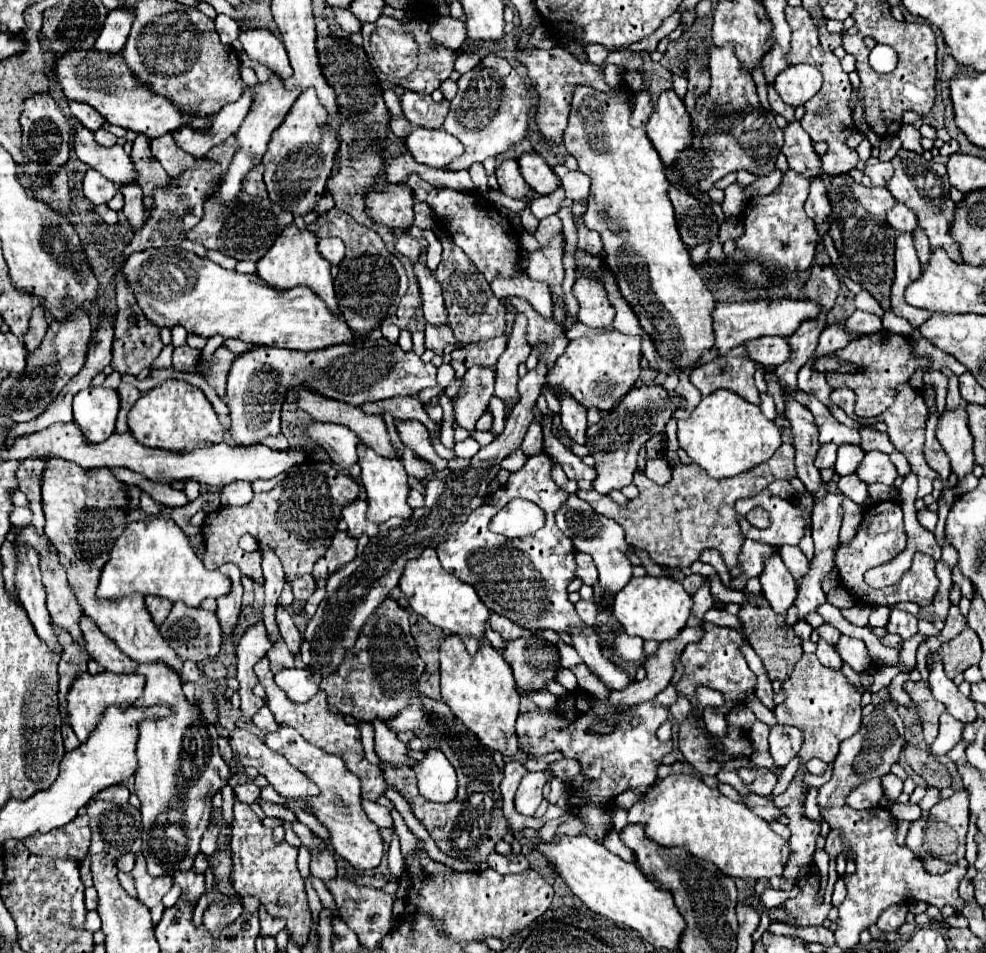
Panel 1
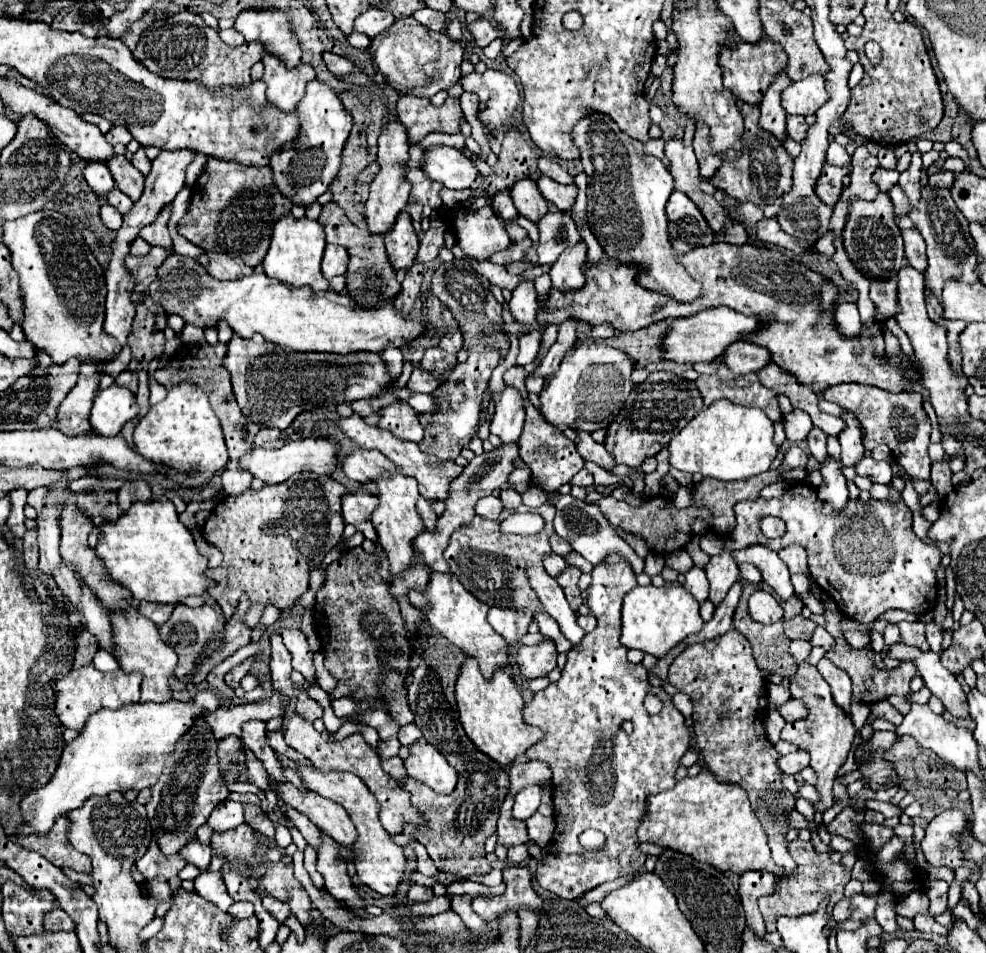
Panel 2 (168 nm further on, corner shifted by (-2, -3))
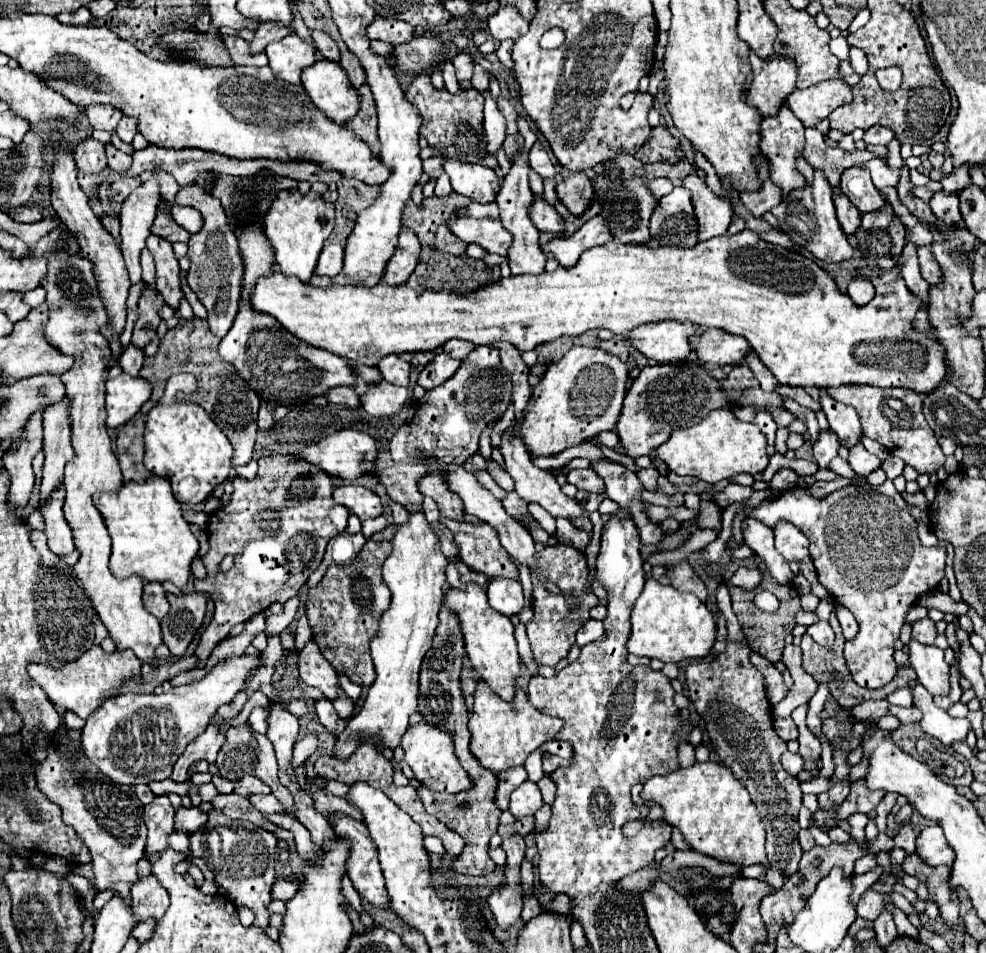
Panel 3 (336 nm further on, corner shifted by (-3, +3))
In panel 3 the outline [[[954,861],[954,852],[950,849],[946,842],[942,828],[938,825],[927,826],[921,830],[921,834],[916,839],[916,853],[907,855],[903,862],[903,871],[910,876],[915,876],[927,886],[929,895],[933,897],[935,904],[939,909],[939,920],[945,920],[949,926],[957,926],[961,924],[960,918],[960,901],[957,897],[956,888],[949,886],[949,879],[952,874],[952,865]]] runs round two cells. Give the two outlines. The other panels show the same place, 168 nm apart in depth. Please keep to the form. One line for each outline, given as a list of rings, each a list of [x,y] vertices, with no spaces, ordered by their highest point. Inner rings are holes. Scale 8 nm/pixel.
[[[936,824],[921,830],[916,839],[916,853],[929,867],[953,865],[954,852],[947,844],[942,828]]]
[[[912,853],[904,858],[903,871],[910,876],[915,876],[927,886],[929,895],[933,897],[939,909],[939,920],[945,920],[949,926],[961,924],[960,901],[957,897],[956,888],[949,886],[949,879],[952,874],[952,867],[938,866],[929,867],[922,863],[917,853]]]

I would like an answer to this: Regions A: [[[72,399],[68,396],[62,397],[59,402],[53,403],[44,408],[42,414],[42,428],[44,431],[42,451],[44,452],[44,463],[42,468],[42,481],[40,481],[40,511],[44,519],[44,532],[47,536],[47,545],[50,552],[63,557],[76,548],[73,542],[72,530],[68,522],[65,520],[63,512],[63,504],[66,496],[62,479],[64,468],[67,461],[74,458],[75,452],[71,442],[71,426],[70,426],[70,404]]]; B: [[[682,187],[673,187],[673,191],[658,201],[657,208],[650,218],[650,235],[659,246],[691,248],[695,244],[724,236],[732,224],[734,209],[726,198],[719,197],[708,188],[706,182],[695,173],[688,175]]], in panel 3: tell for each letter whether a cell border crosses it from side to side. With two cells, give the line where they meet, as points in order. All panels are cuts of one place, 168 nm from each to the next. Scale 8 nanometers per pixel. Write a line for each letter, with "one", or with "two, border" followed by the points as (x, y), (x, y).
A: two, border (62, 485), (49, 493), (40, 505)
B: two, border (682, 187), (684, 186), (690, 194), (697, 222), (698, 240)

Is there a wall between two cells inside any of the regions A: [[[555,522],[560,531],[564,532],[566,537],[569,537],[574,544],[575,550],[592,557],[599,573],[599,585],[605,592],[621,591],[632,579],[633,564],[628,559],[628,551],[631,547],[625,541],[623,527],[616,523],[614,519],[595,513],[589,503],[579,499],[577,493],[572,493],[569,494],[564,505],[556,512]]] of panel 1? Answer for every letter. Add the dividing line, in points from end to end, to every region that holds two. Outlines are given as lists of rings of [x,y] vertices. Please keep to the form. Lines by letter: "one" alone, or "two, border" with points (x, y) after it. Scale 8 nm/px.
A: one

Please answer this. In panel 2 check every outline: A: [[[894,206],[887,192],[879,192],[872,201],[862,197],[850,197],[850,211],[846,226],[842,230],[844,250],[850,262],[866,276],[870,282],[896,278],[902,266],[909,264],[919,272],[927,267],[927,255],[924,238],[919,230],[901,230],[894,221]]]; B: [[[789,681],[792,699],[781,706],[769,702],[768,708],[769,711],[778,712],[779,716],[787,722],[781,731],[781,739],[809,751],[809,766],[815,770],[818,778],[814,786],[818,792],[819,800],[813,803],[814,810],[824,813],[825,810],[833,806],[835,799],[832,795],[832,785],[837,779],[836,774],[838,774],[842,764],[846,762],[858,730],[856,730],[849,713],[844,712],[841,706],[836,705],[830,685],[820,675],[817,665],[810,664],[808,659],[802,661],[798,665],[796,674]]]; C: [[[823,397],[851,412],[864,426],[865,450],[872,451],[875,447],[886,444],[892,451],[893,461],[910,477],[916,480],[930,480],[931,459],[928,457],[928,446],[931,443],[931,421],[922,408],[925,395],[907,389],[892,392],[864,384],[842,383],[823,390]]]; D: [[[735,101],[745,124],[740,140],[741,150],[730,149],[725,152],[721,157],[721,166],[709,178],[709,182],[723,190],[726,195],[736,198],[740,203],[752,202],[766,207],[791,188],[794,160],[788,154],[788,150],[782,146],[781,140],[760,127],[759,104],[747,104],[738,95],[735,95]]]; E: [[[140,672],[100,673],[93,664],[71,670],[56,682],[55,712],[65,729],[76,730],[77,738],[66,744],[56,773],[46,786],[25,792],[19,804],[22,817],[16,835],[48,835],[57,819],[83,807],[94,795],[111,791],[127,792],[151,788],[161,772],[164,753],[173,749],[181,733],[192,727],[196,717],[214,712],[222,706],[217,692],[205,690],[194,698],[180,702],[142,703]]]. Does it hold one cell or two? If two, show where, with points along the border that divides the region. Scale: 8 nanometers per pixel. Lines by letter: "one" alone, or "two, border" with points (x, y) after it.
A: two, border (901, 230), (900, 235), (906, 263)
B: two, border (792, 699), (801, 701), (806, 712), (803, 717), (787, 723)
C: one
D: one
E: two, border (139, 701), (125, 703), (115, 709), (98, 709), (87, 718), (82, 731), (79, 733)

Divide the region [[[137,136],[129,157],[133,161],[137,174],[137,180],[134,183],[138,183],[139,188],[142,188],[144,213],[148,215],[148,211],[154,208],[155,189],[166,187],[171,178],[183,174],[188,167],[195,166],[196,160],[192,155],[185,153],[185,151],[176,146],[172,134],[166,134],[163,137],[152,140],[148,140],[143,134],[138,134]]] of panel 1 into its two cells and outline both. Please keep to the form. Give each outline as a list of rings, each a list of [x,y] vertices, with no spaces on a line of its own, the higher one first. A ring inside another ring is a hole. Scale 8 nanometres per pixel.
[[[143,134],[137,136],[129,157],[137,174],[134,183],[138,183],[139,188],[142,188],[144,213],[148,215],[148,211],[154,208],[155,189],[166,187],[171,178],[162,164],[152,156],[149,140]]]
[[[172,134],[149,140],[152,156],[158,160],[170,178],[183,174],[188,167],[193,167],[196,160],[176,146]]]

